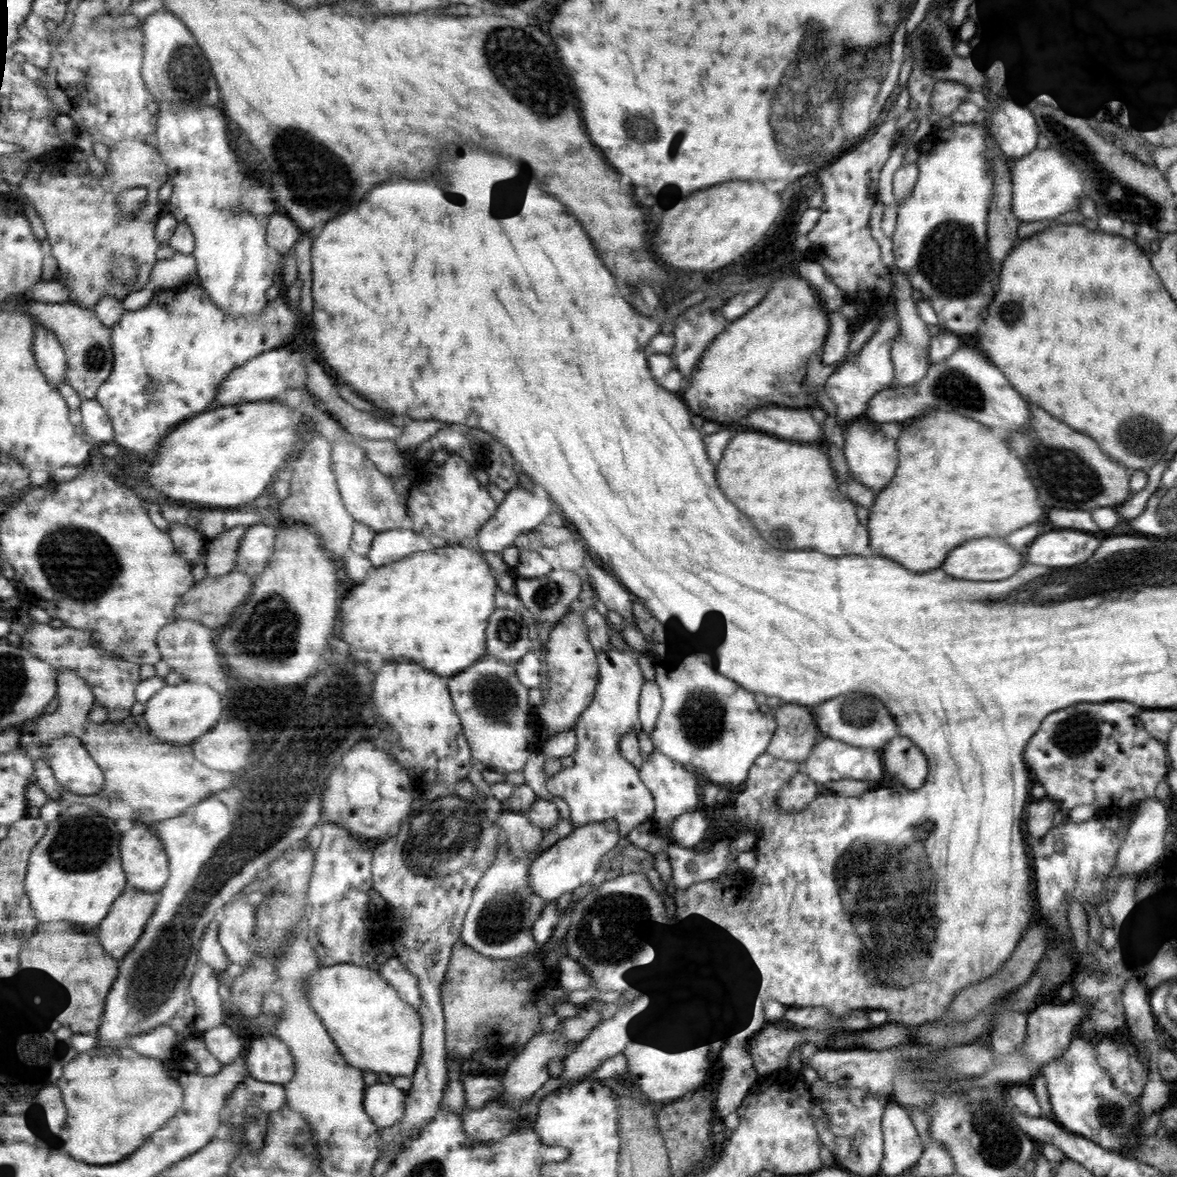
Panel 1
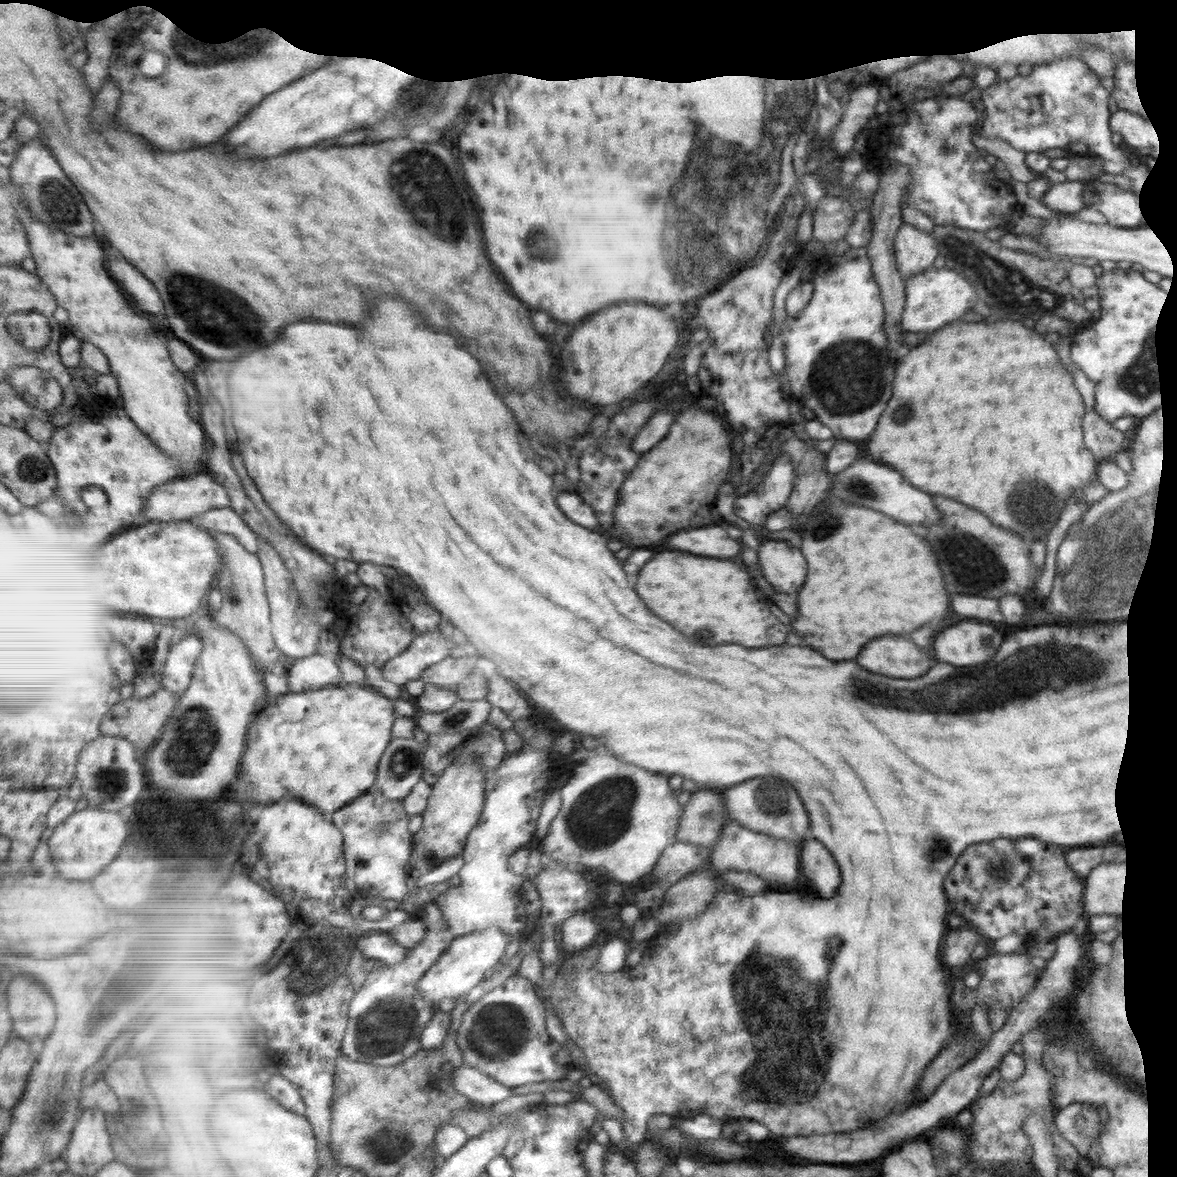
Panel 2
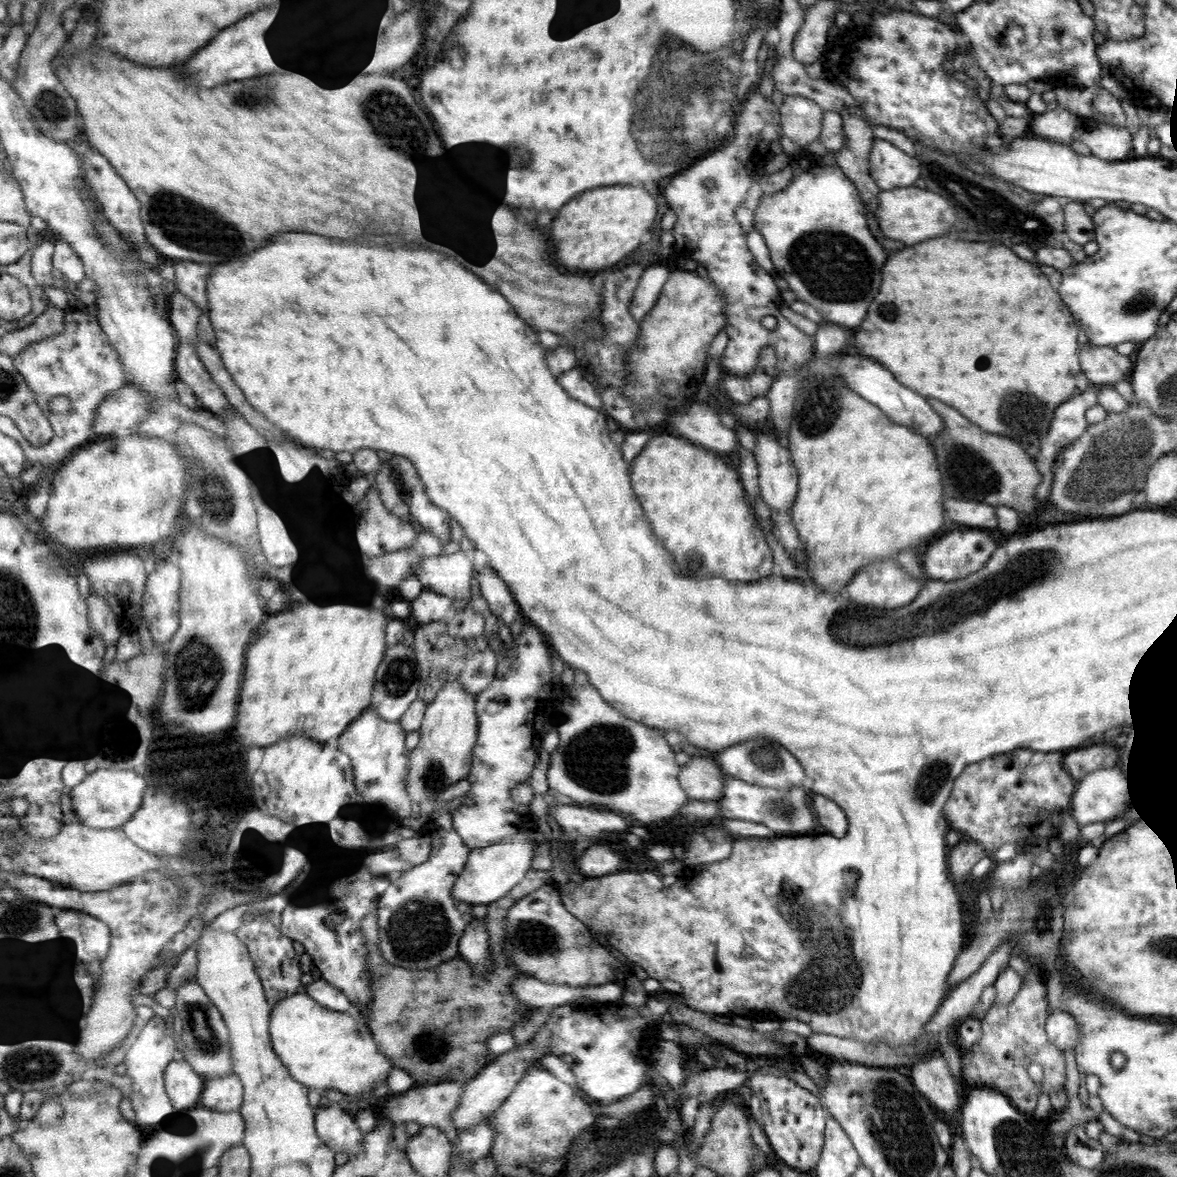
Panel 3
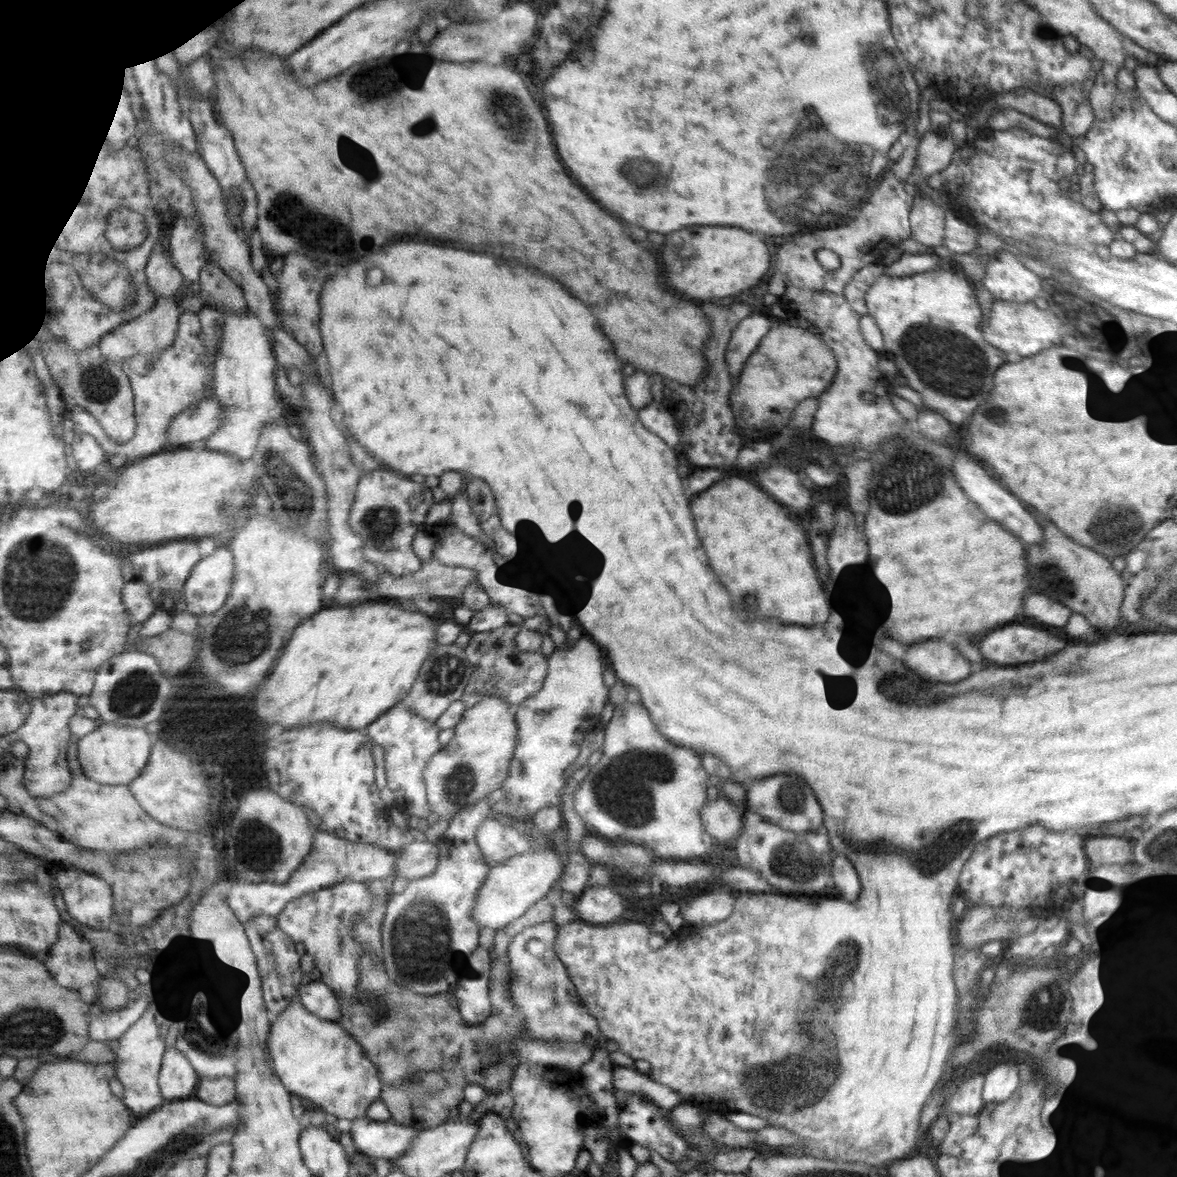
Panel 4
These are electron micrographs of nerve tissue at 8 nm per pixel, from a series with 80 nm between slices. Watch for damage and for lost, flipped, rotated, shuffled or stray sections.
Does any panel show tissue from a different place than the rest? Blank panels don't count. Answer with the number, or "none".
none

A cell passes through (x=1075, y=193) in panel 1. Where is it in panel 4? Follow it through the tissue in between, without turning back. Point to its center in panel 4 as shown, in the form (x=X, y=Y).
(x=1021, y=329)

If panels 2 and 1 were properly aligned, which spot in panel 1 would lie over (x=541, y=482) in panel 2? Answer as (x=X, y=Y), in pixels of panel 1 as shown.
(x=634, y=342)

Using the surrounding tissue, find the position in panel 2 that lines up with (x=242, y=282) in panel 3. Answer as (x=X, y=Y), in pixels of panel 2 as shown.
(x=265, y=382)

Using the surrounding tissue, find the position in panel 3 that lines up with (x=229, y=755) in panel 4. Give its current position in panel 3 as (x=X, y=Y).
(x=217, y=789)

